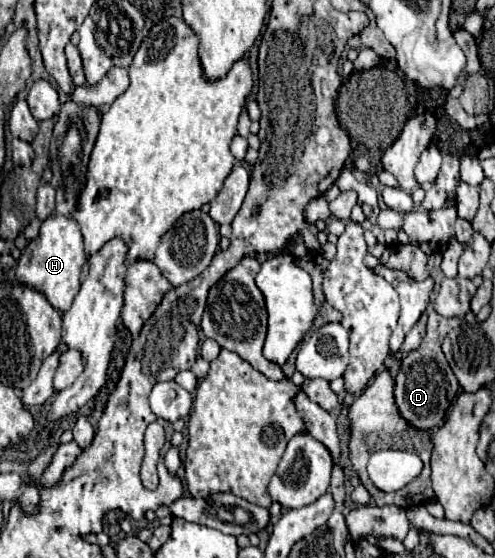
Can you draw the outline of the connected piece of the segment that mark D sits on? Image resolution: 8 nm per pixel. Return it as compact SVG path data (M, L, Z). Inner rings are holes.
M435 311L429 313L427 333L425 333L421 345L401 361L399 375L395 377L395 403L397 403L397 409L401 411L401 417L413 429L437 427L443 421L443 417L451 405L449 395L447 395L447 387L457 387L457 379L455 379L455 375L453 375L453 371L441 351L441 343L445 339L445 335L453 327L459 327L461 323L463 323L461 317L445 319Z

